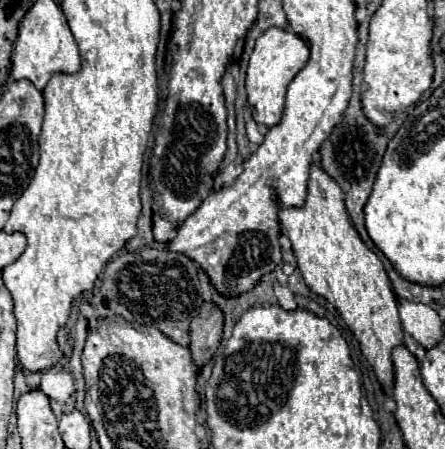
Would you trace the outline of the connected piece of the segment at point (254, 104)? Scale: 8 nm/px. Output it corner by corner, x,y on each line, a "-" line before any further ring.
272,27
258,37
246,71
246,97
256,123
274,127
282,121
286,89
294,79
294,75
306,65
308,57
310,57
308,43
292,31

